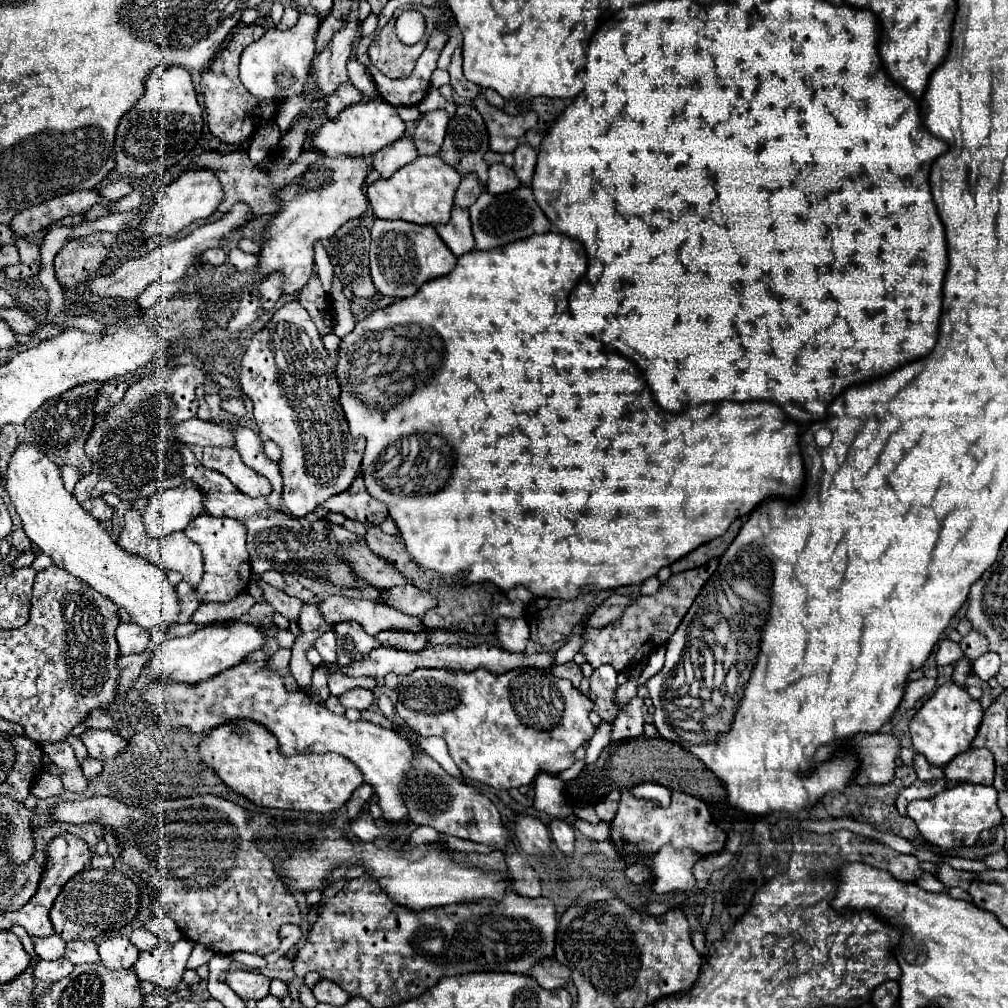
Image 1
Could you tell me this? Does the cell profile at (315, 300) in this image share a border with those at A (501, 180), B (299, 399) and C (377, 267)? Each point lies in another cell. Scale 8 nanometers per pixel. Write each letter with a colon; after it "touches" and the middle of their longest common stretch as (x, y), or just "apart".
A: apart
B: touches (309, 315)
C: apart

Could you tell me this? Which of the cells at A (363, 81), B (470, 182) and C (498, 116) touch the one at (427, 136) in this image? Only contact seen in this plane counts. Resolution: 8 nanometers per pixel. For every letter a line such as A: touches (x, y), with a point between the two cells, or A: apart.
A: apart
B: apart
C: apart

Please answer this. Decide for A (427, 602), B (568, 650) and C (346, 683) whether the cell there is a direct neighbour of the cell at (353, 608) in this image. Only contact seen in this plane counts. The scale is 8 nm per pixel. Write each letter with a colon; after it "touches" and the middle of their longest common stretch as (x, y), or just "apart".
A: touches (399, 610)
B: apart
C: apart

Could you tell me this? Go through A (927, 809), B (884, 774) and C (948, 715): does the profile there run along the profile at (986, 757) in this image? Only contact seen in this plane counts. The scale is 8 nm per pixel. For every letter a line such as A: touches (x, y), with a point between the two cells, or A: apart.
A: touches (976, 783)
B: apart
C: touches (958, 753)

